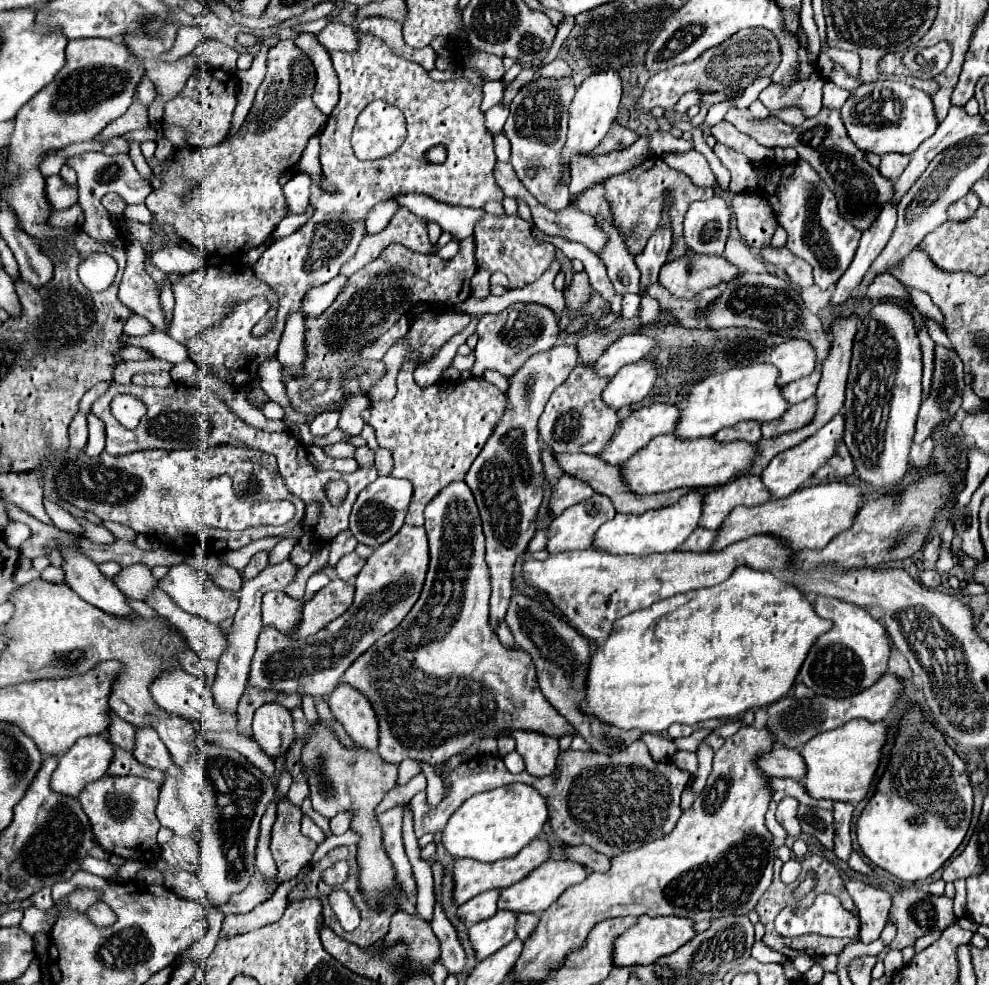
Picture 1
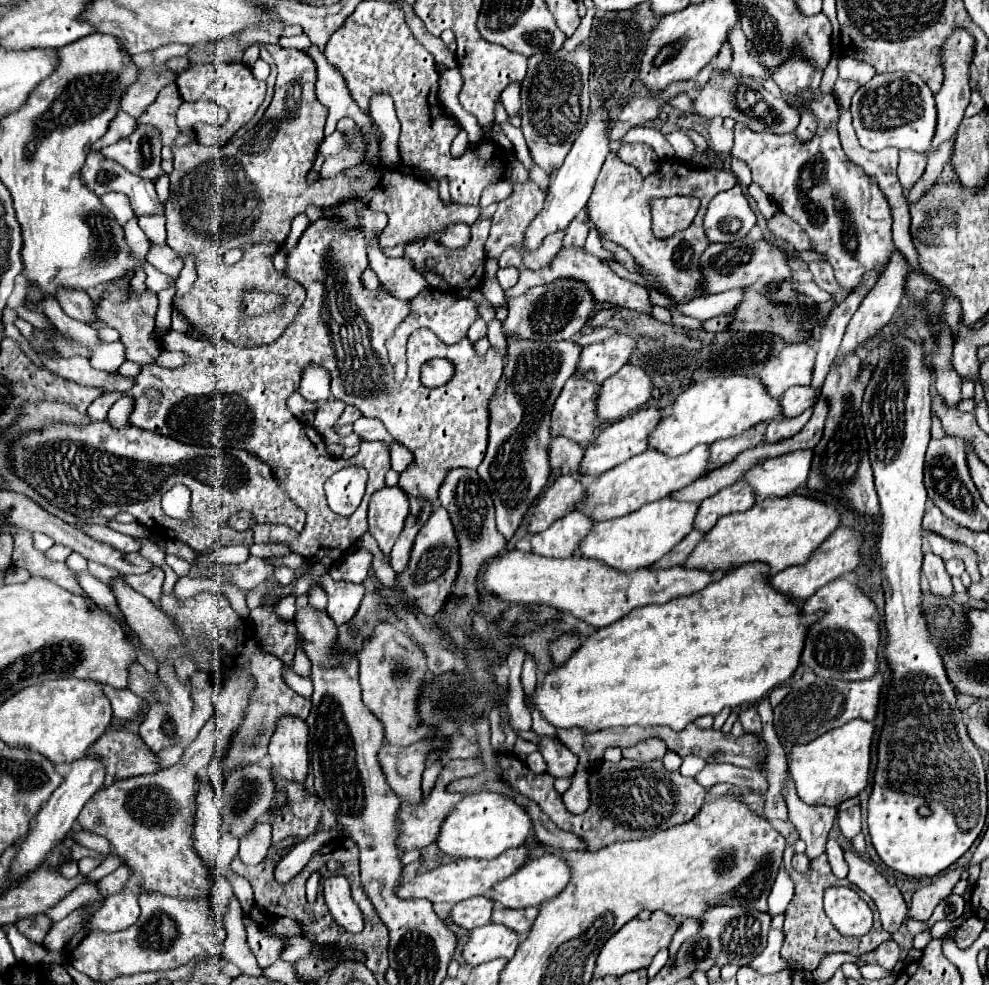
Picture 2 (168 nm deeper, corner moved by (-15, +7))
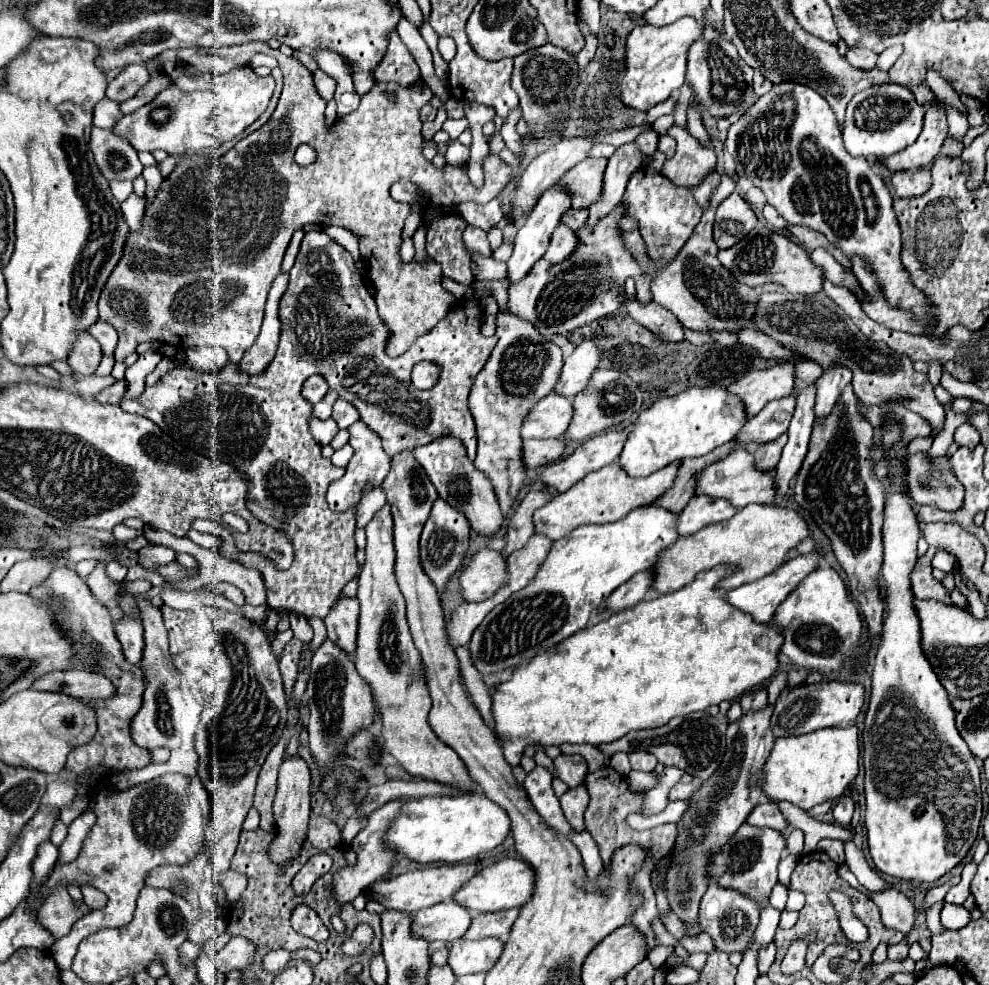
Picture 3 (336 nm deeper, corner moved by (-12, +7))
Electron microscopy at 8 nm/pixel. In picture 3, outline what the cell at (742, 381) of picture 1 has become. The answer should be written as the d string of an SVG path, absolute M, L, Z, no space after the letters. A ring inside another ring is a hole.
M688 388L672 398L654 402L638 416L620 452L620 466L632 478L650 476L652 472L676 460L704 456L714 448L730 442L746 424L746 420L748 416L742 402L728 394L726 388Z

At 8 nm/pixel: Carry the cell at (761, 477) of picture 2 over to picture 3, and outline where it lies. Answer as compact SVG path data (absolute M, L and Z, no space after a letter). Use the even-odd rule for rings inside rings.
M738 448L728 458L714 462L708 468L700 470L700 474L696 476L694 494L706 494L710 498L726 498L734 508L742 510L744 506L754 504L754 502L756 504L772 504L776 490L774 490L772 472L756 470L754 462L752 462L752 454Z

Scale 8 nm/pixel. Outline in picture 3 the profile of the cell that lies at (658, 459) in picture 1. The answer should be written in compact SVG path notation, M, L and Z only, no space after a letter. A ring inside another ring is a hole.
M616 462L608 464L600 470L594 470L594 472L586 474L578 484L574 484L566 492L558 492L552 500L548 500L542 508L538 508L534 512L534 530L536 530L536 534L542 534L550 540L558 540L560 536L570 534L574 528L578 528L582 524L616 522L616 520L624 518L630 510L650 504L660 494L664 494L666 488L670 488L670 484L676 478L678 464L680 462L670 464L668 468L662 468L660 472L654 472L652 476L646 476L640 480L624 474L620 464L616 464Z

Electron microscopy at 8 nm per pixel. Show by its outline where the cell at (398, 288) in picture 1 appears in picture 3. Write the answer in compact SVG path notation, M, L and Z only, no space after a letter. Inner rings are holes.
M436 216L426 234L426 252L442 266L442 274L470 286L474 282L470 256L462 242L462 232L468 224L462 216Z

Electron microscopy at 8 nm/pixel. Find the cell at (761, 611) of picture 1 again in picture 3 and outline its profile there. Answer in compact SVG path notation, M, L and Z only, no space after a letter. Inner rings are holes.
M716 566L712 570L706 570L706 572L700 572L696 576L696 580L692 580L690 584L686 584L684 588L676 590L676 592L670 592L670 594L664 594L664 596L658 596L654 600L642 600L638 602L634 608L626 608L618 614L612 614L610 618L594 624L594 626L588 626L576 634L572 634L570 638L562 640L552 652L542 652L538 656L534 656L528 664L524 666L518 666L514 668L512 672L512 678L508 682L500 682L494 686L494 692L492 692L492 718L494 718L494 734L496 738L502 740L502 752L504 752L504 758L510 766L516 766L520 764L520 758L524 754L524 748L526 746L562 746L562 744L592 744L592 746L600 746L600 744L606 744L606 742L614 742L622 736L626 736L628 732L632 730L644 730L644 728L658 728L658 726L664 726L666 722L670 722L672 718L676 716L688 716L690 712L696 712L696 710L706 710L708 706L712 704L720 704L722 700L734 700L742 694L746 694L748 690L760 686L762 682L770 680L770 676L774 676L776 668L778 668L778 660L776 660L776 654L784 642L784 638L780 636L780 632L768 624L756 624L752 622L752 616L744 614L744 612L738 612L736 608L732 608L722 592L716 590L716 584L730 574L730 566Z

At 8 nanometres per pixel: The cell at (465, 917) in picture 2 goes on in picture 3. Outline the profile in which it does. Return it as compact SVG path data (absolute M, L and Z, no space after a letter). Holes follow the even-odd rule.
M454 900L414 912L410 914L410 918L412 918L412 928L410 928L412 934L428 942L434 940L448 942L448 940L462 938L472 922L468 910L456 904Z

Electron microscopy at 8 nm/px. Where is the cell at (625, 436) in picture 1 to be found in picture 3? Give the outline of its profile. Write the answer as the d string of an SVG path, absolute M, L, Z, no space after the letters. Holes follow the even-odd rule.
M608 430L598 436L592 436L590 440L582 442L564 460L558 460L556 464L542 468L536 480L548 490L564 492L572 488L576 480L582 480L588 472L616 462L622 452L624 440L626 440L626 434L618 430Z

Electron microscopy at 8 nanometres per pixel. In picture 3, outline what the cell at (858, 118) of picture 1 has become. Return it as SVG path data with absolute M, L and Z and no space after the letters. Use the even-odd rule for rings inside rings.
M884 84L866 88L858 92L846 108L846 118L842 126L844 148L848 150L848 154L862 156L866 160L896 154L914 144L916 136L922 132L922 120L924 106L918 106L914 96L904 86Z

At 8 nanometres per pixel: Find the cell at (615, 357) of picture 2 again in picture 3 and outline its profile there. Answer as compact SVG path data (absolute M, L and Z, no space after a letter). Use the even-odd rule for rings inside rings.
M584 340L582 344L578 344L574 352L564 358L564 366L560 370L554 392L566 398L574 398L588 384L592 372L598 368L600 358L602 350L596 346L594 340Z

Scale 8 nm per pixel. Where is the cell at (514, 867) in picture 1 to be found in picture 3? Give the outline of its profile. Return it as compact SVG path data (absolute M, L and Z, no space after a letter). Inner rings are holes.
M456 864L456 866L436 866L436 868L422 868L412 870L406 874L400 874L396 878L382 878L370 884L370 898L378 900L384 908L390 910L402 910L402 912L418 912L422 908L428 908L432 904L448 902L452 900L454 892L468 882L478 872L476 864Z

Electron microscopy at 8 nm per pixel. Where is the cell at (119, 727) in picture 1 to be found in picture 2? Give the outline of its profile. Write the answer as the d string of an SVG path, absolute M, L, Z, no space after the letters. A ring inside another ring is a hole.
M103 686L103 692L111 702L115 718L123 720L125 724L133 724L139 718L143 710L143 700L135 696L131 690L115 690L111 686Z

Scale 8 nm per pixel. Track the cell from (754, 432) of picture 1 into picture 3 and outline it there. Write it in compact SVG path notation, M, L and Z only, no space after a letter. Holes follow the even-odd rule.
M728 442L716 450L712 450L710 454L706 456L700 456L700 458L688 458L688 460L682 460L680 462L680 468L678 468L678 476L674 480L674 484L660 496L652 502L652 506L660 506L660 508L666 508L674 514L680 514L684 504L688 504L688 500L694 496L694 478L696 474L706 468L708 464L712 462L718 462L722 460L724 456L728 456L730 452L734 452L736 444L734 442Z

